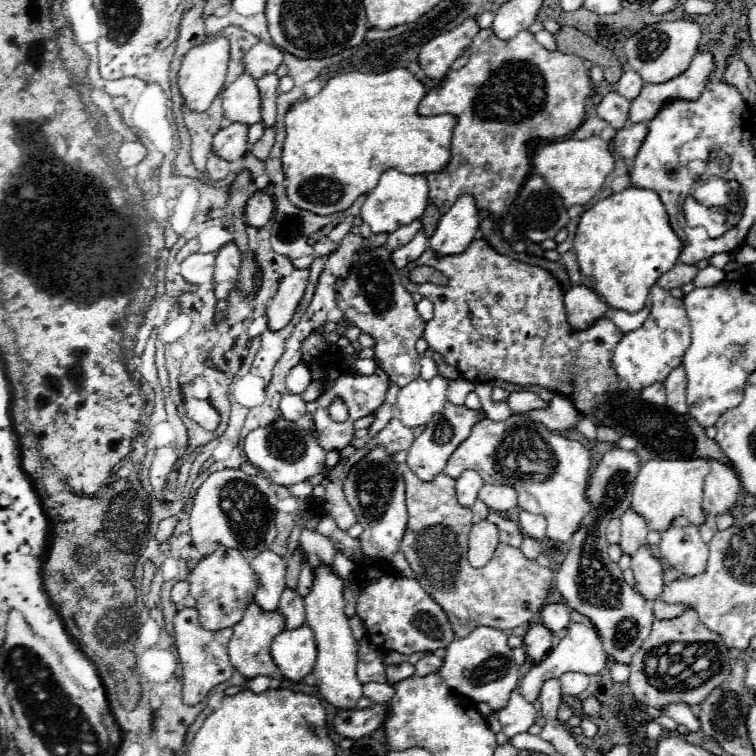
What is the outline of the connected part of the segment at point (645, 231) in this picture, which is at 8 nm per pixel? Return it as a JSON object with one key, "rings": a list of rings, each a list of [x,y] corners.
{"rings":[[[626,188],[598,200],[580,218],[574,252],[586,284],[612,308],[640,312],[652,286],[670,270],[682,252],[682,242],[668,222],[668,214],[652,190]]]}

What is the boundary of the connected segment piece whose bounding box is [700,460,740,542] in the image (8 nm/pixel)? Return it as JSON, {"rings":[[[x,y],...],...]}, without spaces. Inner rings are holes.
{"rings":[[[710,460],[710,474],[704,482],[704,502],[702,502],[704,510],[708,512],[708,522],[700,526],[704,542],[710,542],[710,538],[718,532],[716,516],[732,508],[738,500],[738,494],[740,494],[740,480],[736,472],[724,462]]]}

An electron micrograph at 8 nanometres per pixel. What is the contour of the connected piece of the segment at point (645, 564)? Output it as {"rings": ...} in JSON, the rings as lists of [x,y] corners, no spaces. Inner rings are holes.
{"rings":[[[640,546],[638,552],[632,556],[630,568],[636,578],[634,590],[648,600],[656,600],[664,588],[664,582],[662,582],[664,570],[662,570],[660,558],[648,546]]]}

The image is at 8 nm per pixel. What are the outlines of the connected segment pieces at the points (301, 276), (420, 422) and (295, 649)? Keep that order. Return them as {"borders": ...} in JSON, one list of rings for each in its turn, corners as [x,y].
{"borders":[[[[294,268],[294,272],[290,276],[280,280],[278,292],[268,306],[268,326],[272,330],[284,328],[292,320],[292,314],[304,296],[308,276],[310,276],[308,268],[302,268],[302,270]]],[[[440,374],[432,380],[416,378],[400,390],[396,402],[396,418],[408,428],[424,426],[436,412],[444,408],[446,386],[448,380]]],[[[302,624],[294,630],[282,630],[272,642],[272,658],[292,682],[300,682],[310,674],[316,662],[316,642],[310,626]]]]}

